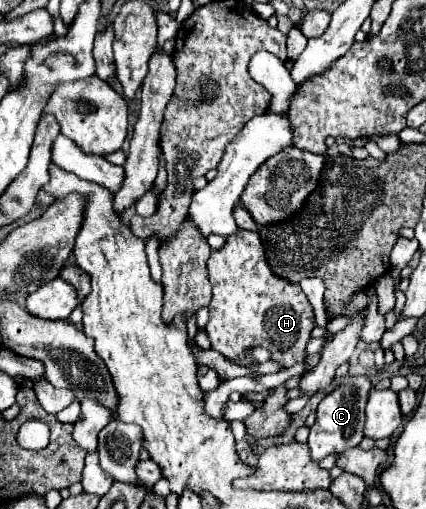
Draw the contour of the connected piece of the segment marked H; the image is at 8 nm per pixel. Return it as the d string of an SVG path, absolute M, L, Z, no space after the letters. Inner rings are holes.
M240 228L236 234L226 238L226 244L220 250L212 250L212 254L208 258L208 276L212 282L212 302L208 306L210 320L206 324L206 332L208 332L208 338L210 338L214 350L222 352L228 360L232 360L240 366L244 366L244 362L252 364L252 356L246 352L246 348L252 348L252 346L268 348L272 352L272 358L282 362L284 368L294 366L296 362L302 362L306 358L304 348L306 348L306 344L310 340L310 332L314 328L312 306L298 284L290 284L290 282L274 276L274 272L266 264L264 248L262 248L262 242L256 232Z

